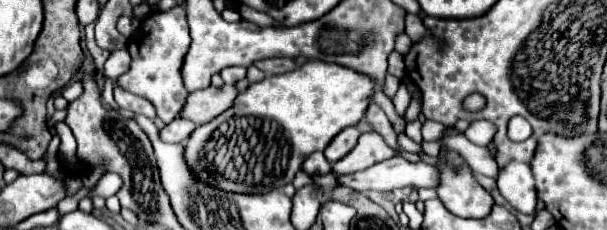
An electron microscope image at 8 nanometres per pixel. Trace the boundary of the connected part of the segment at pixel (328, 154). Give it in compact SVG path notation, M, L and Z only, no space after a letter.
M346 127L344 131L340 131L332 141L330 145L324 149L324 157L330 161L330 163L336 163L340 157L344 157L348 151L354 149L354 145L358 143L358 137L360 137L360 131L356 127Z

